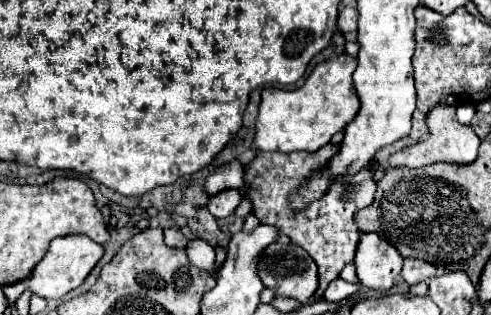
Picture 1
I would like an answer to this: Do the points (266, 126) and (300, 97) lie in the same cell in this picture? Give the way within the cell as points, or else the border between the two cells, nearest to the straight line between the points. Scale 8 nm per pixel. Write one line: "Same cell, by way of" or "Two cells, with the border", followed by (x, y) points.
Same cell, by way of (282, 106)

